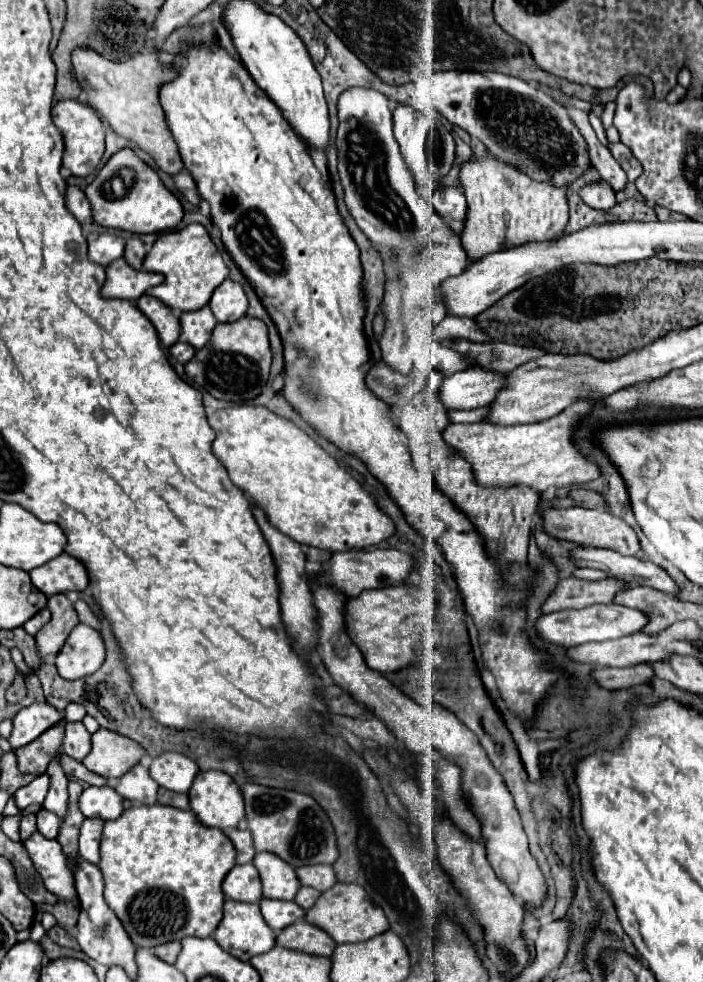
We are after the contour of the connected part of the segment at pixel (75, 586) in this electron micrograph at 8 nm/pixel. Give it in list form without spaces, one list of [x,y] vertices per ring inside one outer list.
[[[67,552],[55,558],[55,562],[47,562],[47,566],[39,566],[39,570],[31,570],[29,576],[33,586],[47,596],[59,592],[71,592],[71,590],[81,592],[89,586],[87,568],[83,568],[83,562],[71,558]]]

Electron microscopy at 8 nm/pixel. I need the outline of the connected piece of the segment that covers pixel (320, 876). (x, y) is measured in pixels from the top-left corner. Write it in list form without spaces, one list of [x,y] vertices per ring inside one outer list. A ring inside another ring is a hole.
[[[327,864],[301,866],[301,868],[297,868],[297,878],[303,886],[311,886],[311,888],[321,890],[321,892],[325,892],[337,884],[335,870],[333,870],[333,866],[327,866]]]

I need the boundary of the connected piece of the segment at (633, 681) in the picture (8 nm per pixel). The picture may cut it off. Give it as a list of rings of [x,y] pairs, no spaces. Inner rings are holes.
[[[637,664],[627,668],[597,668],[593,672],[595,682],[607,690],[613,688],[631,688],[637,684],[645,684],[653,678],[653,670],[649,664]]]

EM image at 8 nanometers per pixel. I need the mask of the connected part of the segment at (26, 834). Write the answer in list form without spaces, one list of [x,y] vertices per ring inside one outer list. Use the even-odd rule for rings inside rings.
[[[23,814],[21,816],[21,842],[25,842],[27,838],[31,838],[31,834],[35,834],[37,824],[35,824],[35,814]]]

